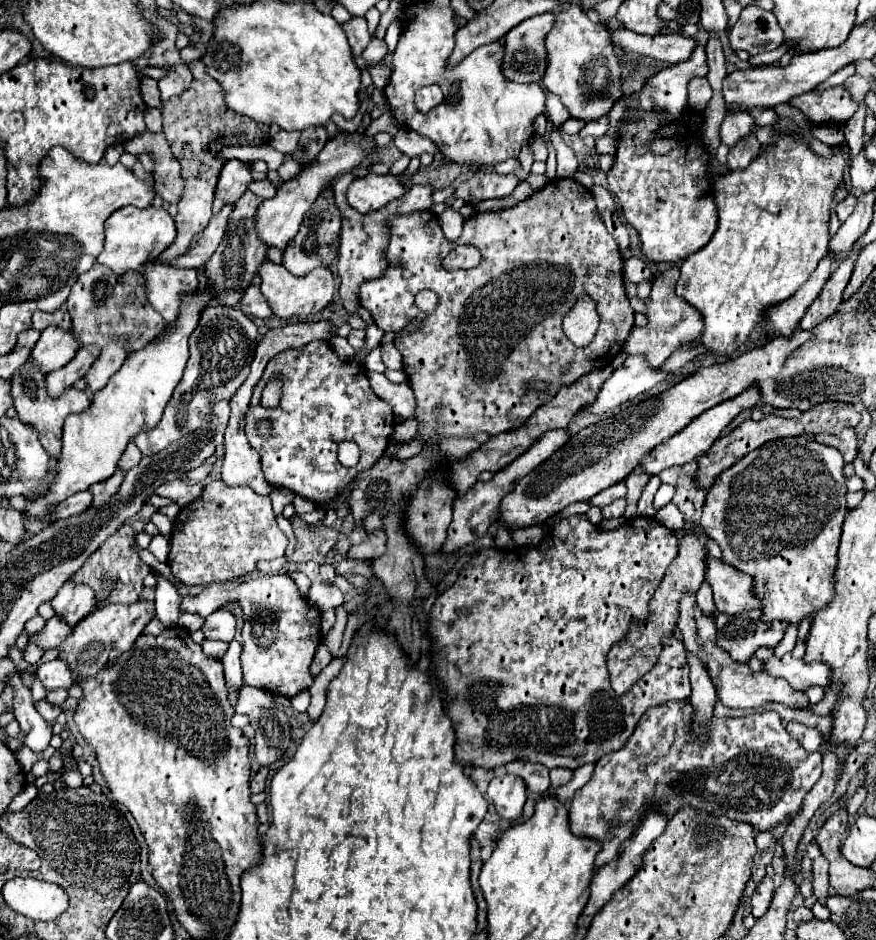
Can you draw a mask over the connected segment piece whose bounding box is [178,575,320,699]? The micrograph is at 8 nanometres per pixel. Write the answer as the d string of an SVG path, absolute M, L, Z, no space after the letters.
M256 577L238 583L230 581L226 585L208 585L200 593L184 595L178 607L180 613L208 617L216 611L218 601L238 601L244 611L244 645L240 661L246 685L284 695L288 699L310 689L310 665L320 645L320 611L300 595L292 577Z

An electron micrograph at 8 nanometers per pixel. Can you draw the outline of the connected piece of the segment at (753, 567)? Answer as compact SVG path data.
M788 437L764 443L728 467L708 491L702 507L700 527L722 549L722 561L754 579L752 593L760 601L762 621L782 621L800 625L804 617L814 617L836 597L834 573L838 565L838 545L846 507L846 479L842 475L844 457L838 449L820 445L806 437Z

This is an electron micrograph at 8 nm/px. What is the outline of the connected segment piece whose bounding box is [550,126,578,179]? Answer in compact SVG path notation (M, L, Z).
M553 127L550 140L554 143L556 153L558 153L558 171L556 171L556 179L572 179L574 173L576 173L576 169L578 169L578 163L576 163L574 151L562 141L559 127Z

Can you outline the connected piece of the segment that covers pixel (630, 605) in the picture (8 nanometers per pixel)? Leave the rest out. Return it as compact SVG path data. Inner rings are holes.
M574 515L570 519L562 519L558 525L554 525L550 529L550 533L544 537L544 541L536 547L514 547L514 549L498 549L498 547L490 547L490 549L480 549L480 553L460 569L458 581L446 589L442 595L438 595L430 615L428 615L428 633L432 637L432 647L434 647L434 659L432 659L432 669L436 679L442 677L444 681L444 713L452 719L454 723L454 731L456 731L456 745L454 745L454 755L456 755L456 763L462 767L486 767L486 769L496 769L500 765L508 765L510 761L532 761L532 763L540 763L548 769L556 769L556 767L564 767L564 769L578 769L586 763L596 763L600 757L622 749L622 745L626 745L626 741L630 739L630 735L634 733L638 719L646 713L648 707L666 703L666 701L682 701L688 699L690 695L690 681L688 681L688 665L686 665L686 649L682 645L680 639L676 637L668 637L664 641L664 653L660 655L660 659L656 661L656 665L652 667L650 673L646 673L638 685L634 685L626 695L618 697L614 693L614 689L610 687L608 681L608 671L606 671L606 659L608 659L608 651L620 643L628 631L630 625L642 625L646 623L646 617L652 617L650 613L650 601L658 589L658 585L662 583L662 577L668 569L668 565L678 557L678 539L674 535L674 531L670 531L668 527L660 525L654 517L634 517L630 521L626 521L624 525L620 525L614 531L604 531L596 525L592 525L586 515ZM552 705L570 713L572 717L572 725L574 729L552 729Z

